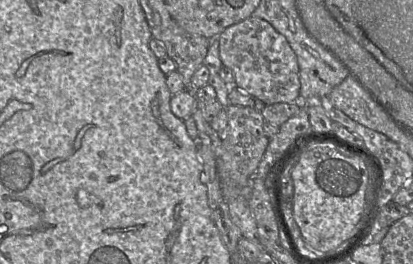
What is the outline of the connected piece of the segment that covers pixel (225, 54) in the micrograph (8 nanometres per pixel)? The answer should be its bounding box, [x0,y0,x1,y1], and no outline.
[217,16,301,105]

